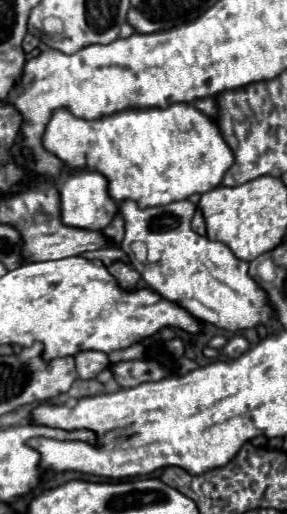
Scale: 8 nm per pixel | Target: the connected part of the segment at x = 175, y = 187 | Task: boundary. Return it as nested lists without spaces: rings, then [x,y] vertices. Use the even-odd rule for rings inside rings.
[[[183,102],[181,104],[171,104],[169,108],[131,108],[131,110],[115,112],[111,116],[103,116],[99,120],[79,120],[69,110],[59,108],[59,110],[53,112],[53,118],[47,124],[47,130],[45,130],[45,136],[43,136],[43,146],[49,152],[53,152],[55,156],[59,156],[65,162],[67,168],[89,168],[89,170],[101,172],[109,180],[109,194],[111,194],[111,198],[115,198],[117,202],[121,202],[121,200],[135,200],[135,202],[139,202],[141,208],[147,208],[147,206],[165,206],[165,204],[171,204],[175,200],[185,200],[191,194],[209,192],[211,188],[215,188],[215,186],[221,184],[221,180],[225,176],[225,170],[229,170],[231,164],[233,164],[233,152],[227,146],[227,142],[223,140],[217,122],[213,118],[205,116],[201,110],[195,110],[193,104],[183,104]]]

